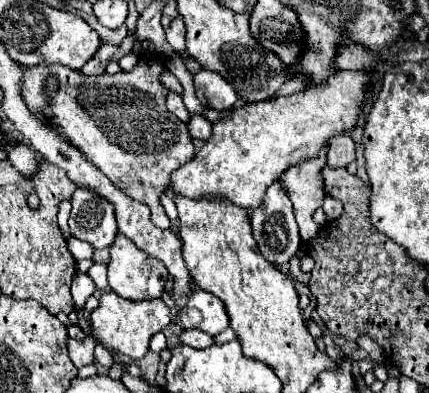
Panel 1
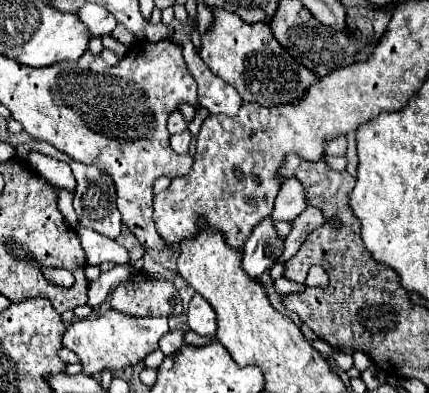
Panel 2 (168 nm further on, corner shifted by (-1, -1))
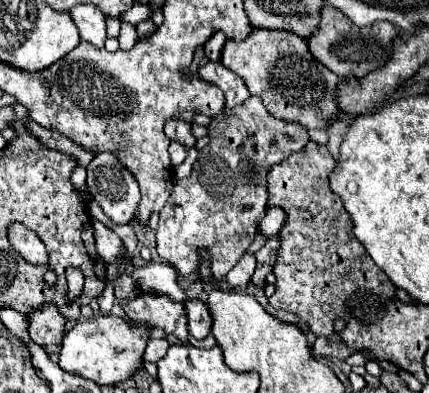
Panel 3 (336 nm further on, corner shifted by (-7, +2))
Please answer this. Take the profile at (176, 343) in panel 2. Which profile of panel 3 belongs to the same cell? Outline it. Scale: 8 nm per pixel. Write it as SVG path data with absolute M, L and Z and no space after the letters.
M151 339L147 343L143 357L147 363L157 363L163 357L163 353L167 353L167 349L169 349L169 343L165 339Z

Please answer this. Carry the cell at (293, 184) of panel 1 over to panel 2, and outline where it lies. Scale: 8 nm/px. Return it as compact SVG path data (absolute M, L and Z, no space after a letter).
M285 180L275 198L273 220L295 220L307 208L305 188L301 188L299 180Z

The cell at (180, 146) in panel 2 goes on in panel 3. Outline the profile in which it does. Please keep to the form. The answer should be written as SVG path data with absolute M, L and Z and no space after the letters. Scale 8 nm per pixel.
M173 141L173 143L169 145L169 157L171 157L171 165L177 167L177 165L181 165L181 163L185 161L187 149L185 149L183 145L179 145L177 141Z

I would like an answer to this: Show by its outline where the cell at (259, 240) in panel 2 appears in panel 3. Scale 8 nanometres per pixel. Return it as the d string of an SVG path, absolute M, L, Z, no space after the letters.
M243 255L239 263L225 275L225 283L231 289L239 289L251 279L253 271L255 271L255 255Z

